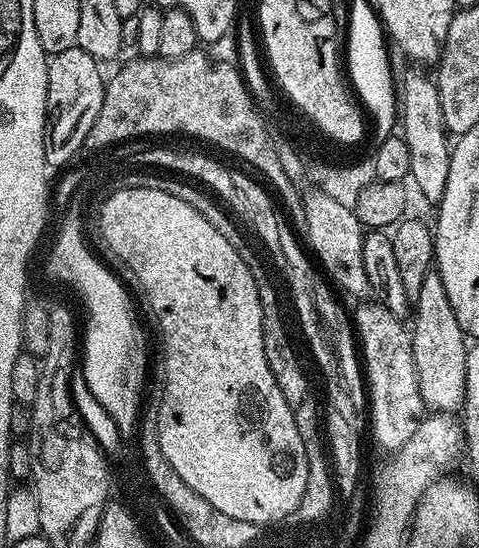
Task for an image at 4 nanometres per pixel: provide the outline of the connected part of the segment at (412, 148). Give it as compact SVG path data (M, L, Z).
M411 76L404 82L403 88L401 84L401 135L409 146L410 179L415 180L420 194L431 203L431 206L438 205L440 198L445 194L445 182L449 178L451 148L442 120L439 89L432 81L430 84L419 76Z

